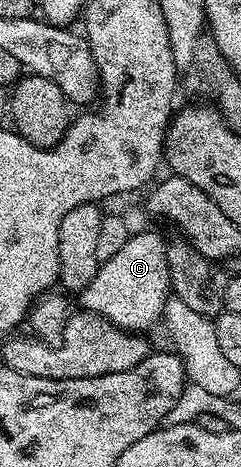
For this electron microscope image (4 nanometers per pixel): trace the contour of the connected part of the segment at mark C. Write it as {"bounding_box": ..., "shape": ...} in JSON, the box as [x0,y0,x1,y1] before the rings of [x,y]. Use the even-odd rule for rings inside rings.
{"bounding_box":[80,232,172,332],"shape":[[[156,232],[133,233],[129,240],[125,242],[123,248],[112,256],[111,260],[101,263],[98,267],[96,276],[88,288],[81,291],[80,298],[89,313],[100,314],[108,319],[114,326],[122,330],[131,332],[146,332],[150,326],[158,324],[161,319],[163,308],[166,307],[166,301],[170,297],[172,290],[170,284],[170,269],[167,260],[168,244],[165,237],[162,238]]]}

